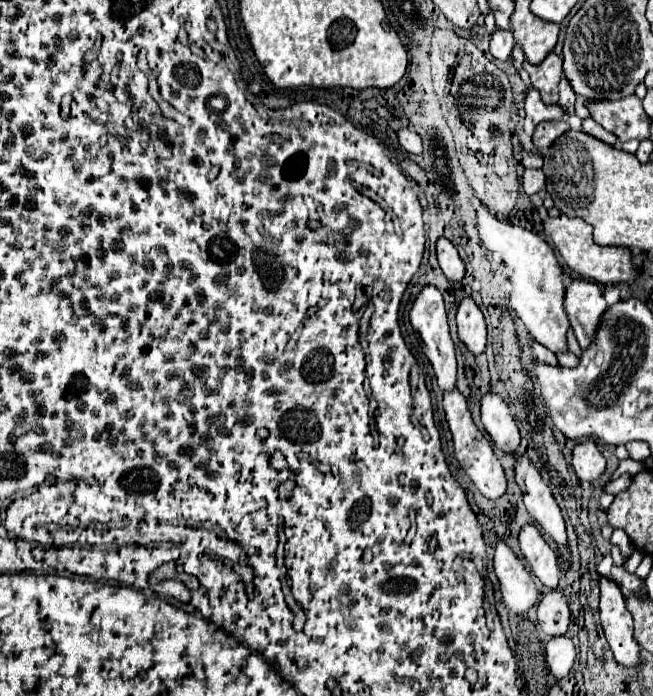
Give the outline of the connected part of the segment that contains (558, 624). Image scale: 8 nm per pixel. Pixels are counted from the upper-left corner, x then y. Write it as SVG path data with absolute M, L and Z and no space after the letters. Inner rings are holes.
M550 591L538 605L538 625L548 637L564 635L570 625L570 609L562 593Z

